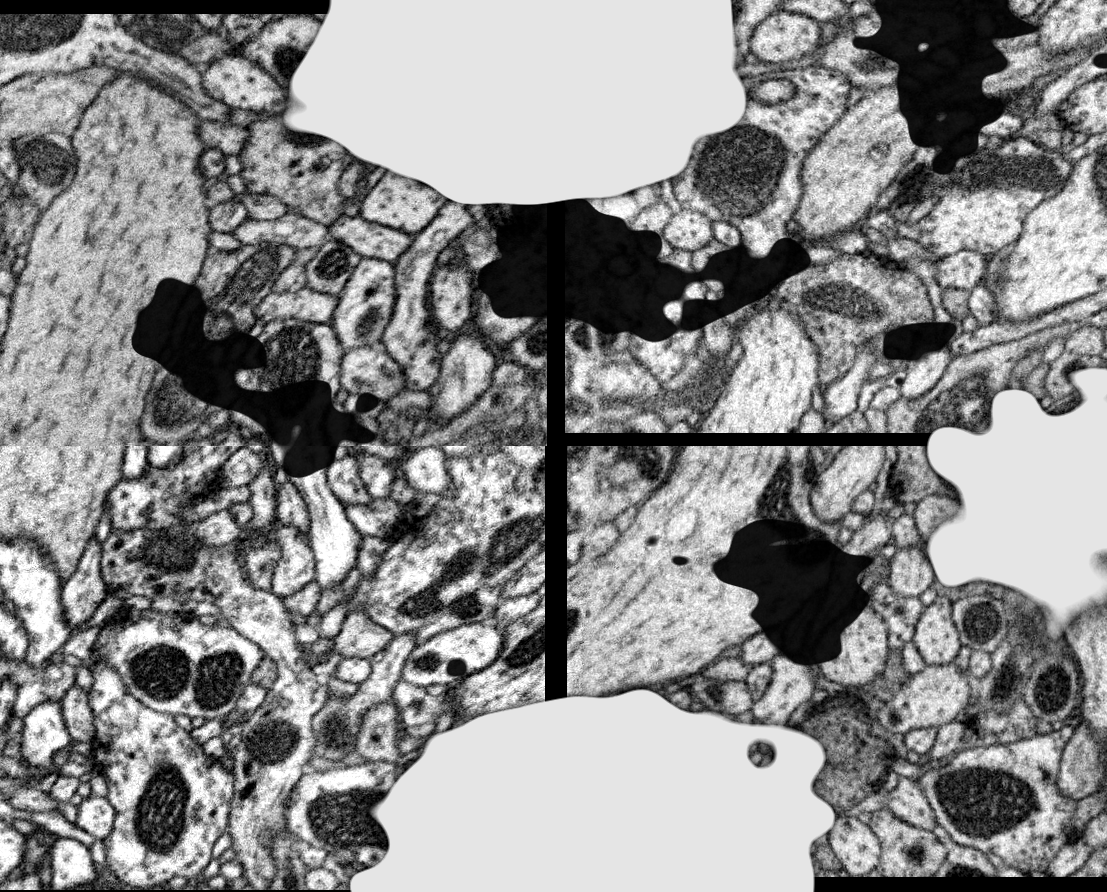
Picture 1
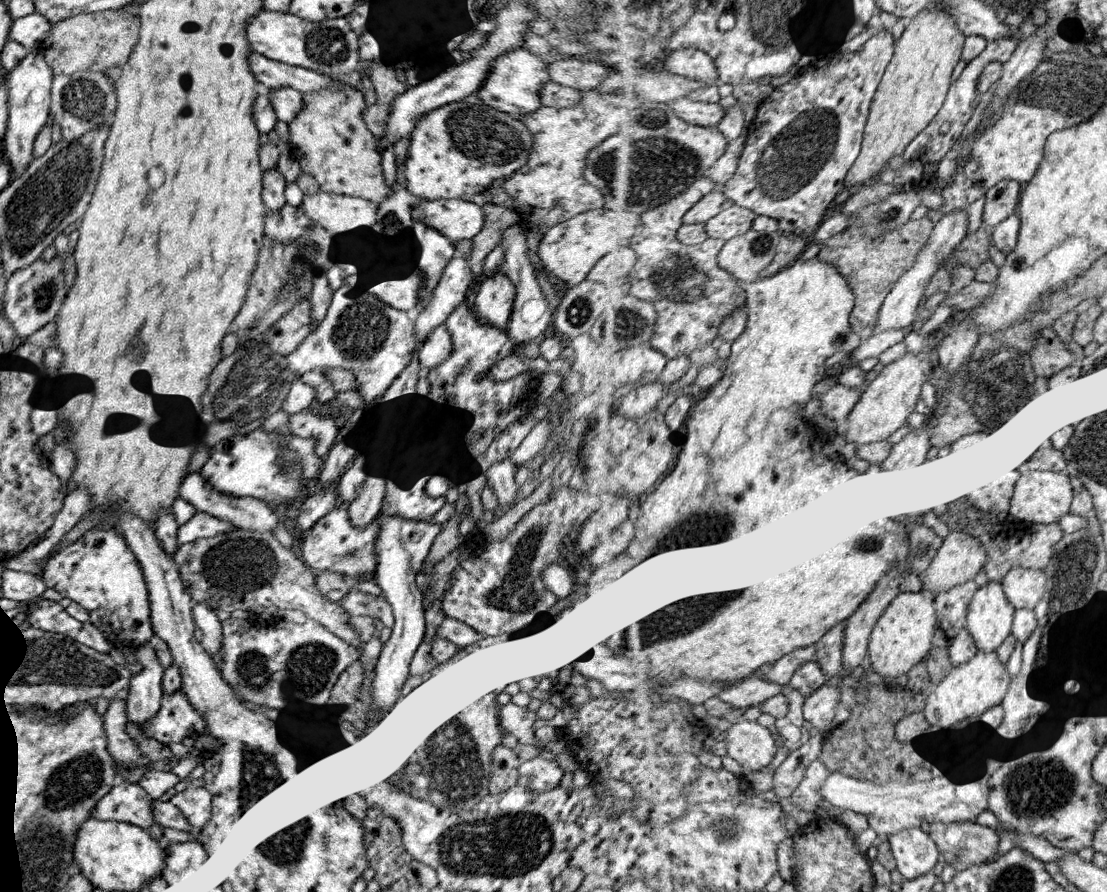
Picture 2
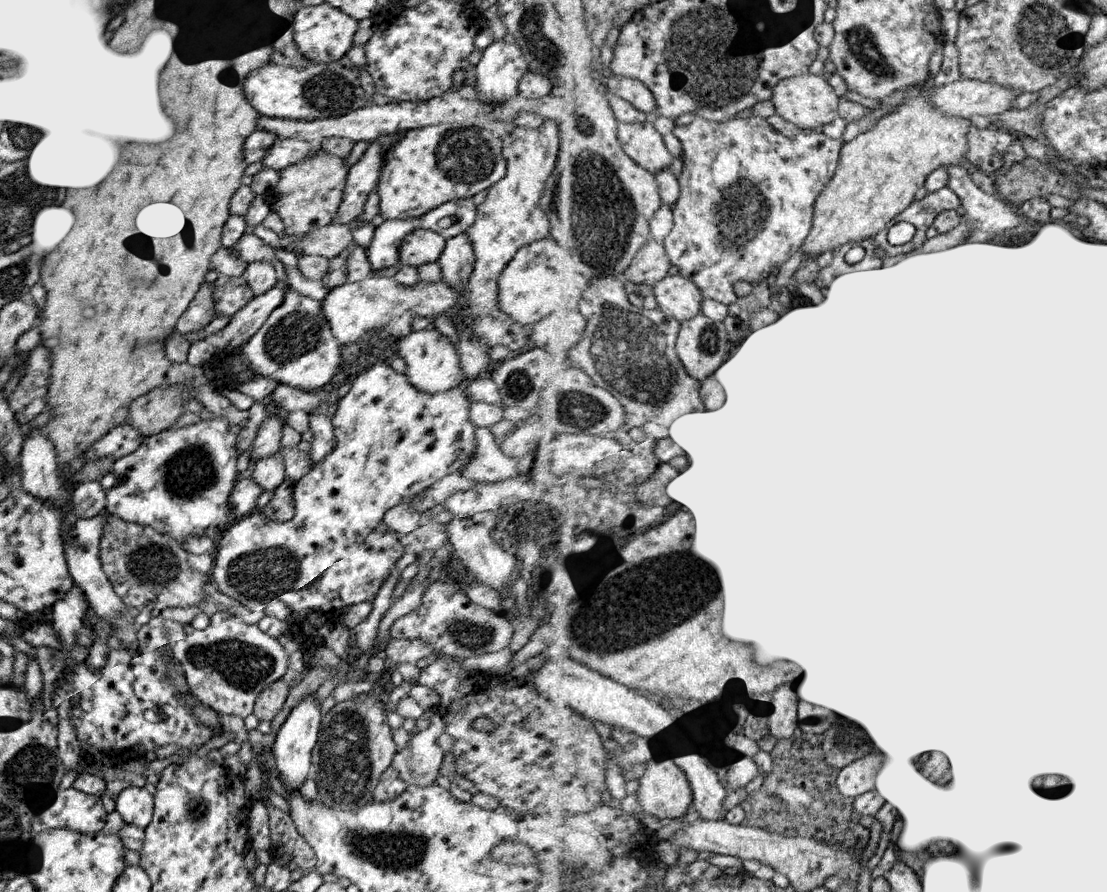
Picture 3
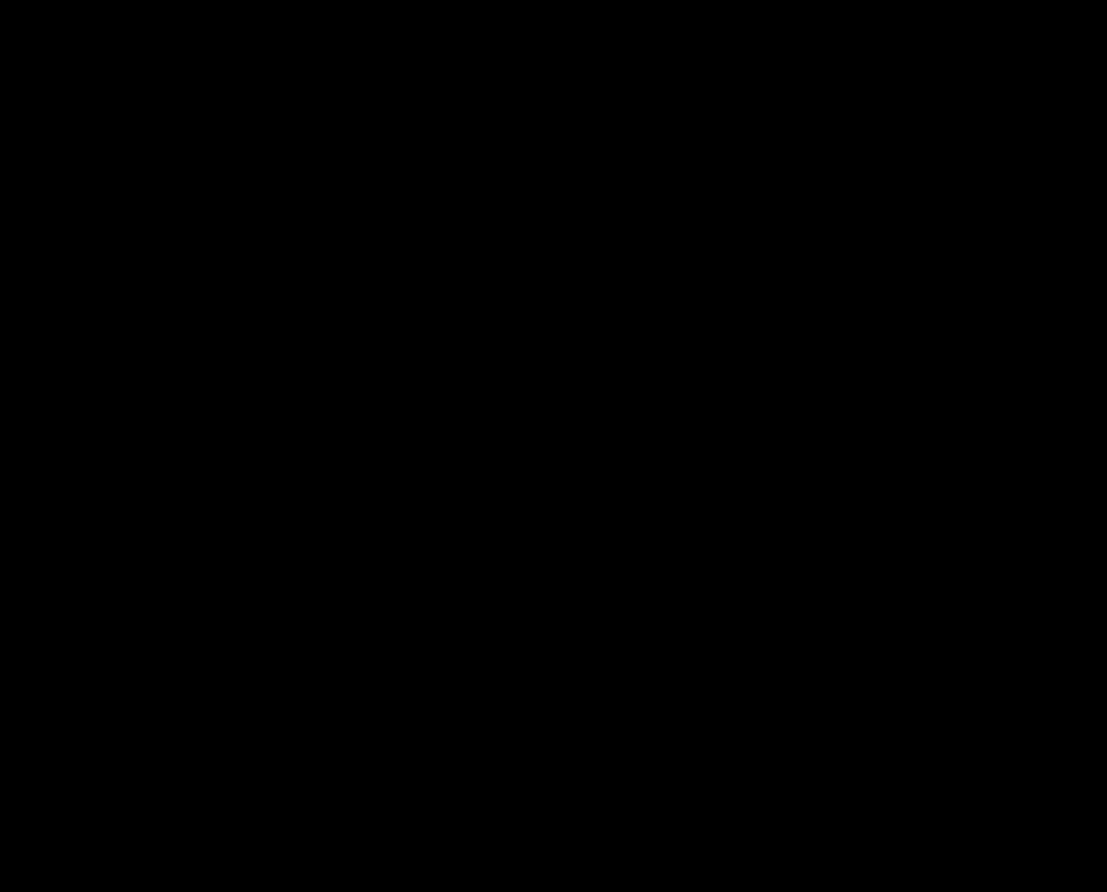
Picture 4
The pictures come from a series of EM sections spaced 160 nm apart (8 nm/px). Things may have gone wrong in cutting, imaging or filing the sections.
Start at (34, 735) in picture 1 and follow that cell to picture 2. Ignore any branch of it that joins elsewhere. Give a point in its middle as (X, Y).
(144, 694)

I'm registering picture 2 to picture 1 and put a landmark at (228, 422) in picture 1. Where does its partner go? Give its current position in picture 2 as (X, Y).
(294, 414)

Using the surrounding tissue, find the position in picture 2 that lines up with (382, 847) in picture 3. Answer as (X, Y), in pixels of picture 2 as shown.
(507, 849)

